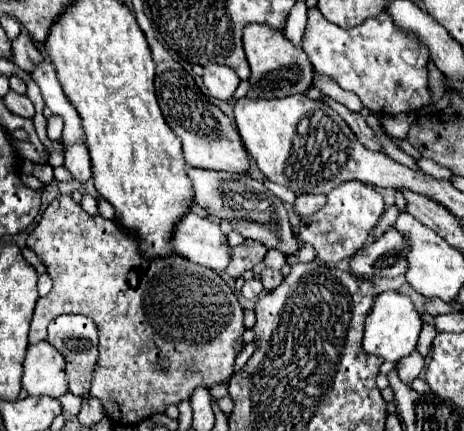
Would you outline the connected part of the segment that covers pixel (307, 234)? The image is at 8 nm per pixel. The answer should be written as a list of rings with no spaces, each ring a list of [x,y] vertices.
[[[346,182],[328,194],[328,202],[320,212],[314,212],[312,216],[300,220],[298,240],[314,246],[318,262],[334,264],[338,260],[352,258],[366,244],[366,238],[378,224],[382,212],[384,200],[376,190],[360,182]]]

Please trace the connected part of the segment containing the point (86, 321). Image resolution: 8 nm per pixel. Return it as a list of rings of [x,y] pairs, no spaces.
[[[64,314],[50,322],[48,326],[48,342],[62,352],[66,358],[66,378],[68,378],[68,390],[74,396],[86,398],[90,392],[90,382],[94,376],[96,360],[98,360],[98,330],[96,324],[88,316],[80,314]]]

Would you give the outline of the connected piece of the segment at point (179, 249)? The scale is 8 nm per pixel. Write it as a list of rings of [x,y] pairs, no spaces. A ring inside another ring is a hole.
[[[188,212],[176,222],[172,232],[172,250],[194,264],[224,272],[230,262],[230,246],[218,224]]]

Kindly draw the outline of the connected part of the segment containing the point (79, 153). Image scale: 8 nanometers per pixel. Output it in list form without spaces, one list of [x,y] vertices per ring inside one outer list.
[[[74,144],[64,152],[64,168],[72,174],[74,180],[86,182],[92,176],[88,148],[84,144]]]

